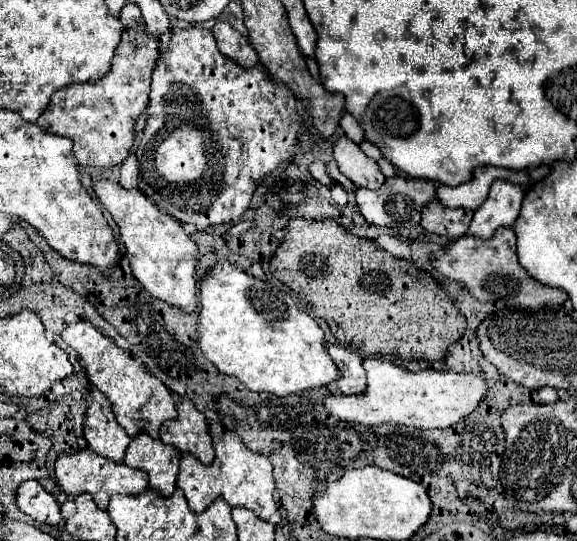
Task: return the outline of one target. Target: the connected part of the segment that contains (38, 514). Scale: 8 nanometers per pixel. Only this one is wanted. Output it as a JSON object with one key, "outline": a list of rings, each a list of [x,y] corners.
{"outline":[[[26,481],[18,487],[16,505],[18,509],[22,509],[22,513],[26,513],[38,523],[58,525],[62,521],[56,497],[44,491],[44,487],[38,481]]]}

